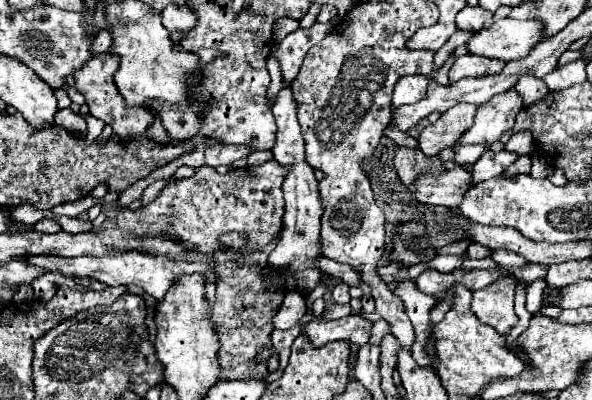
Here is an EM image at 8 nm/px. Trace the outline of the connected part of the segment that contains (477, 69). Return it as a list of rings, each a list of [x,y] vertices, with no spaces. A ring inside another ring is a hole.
[[[464,55],[458,57],[450,69],[450,83],[462,79],[462,77],[480,77],[480,75],[492,75],[500,73],[504,69],[504,61],[498,59],[488,59],[488,57],[478,57],[478,55]]]

